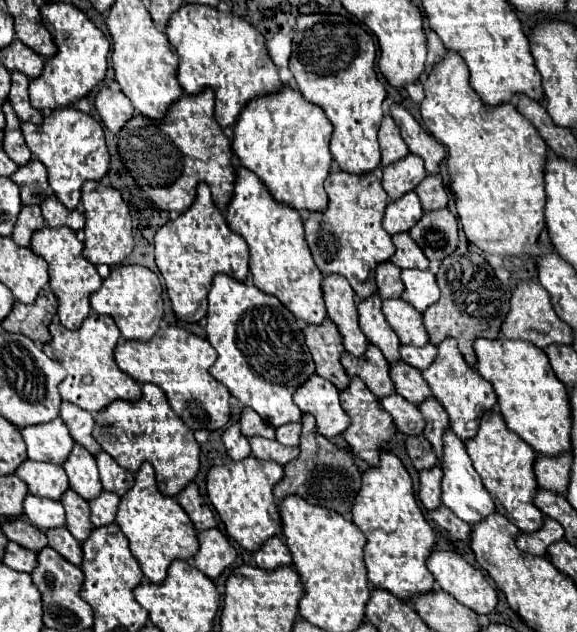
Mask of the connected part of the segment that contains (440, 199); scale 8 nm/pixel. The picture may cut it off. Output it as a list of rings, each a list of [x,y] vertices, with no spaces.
[[[427,175],[419,187],[415,189],[415,193],[421,199],[421,205],[425,211],[435,211],[435,209],[443,209],[447,207],[447,191],[443,187],[443,177],[441,175]]]

